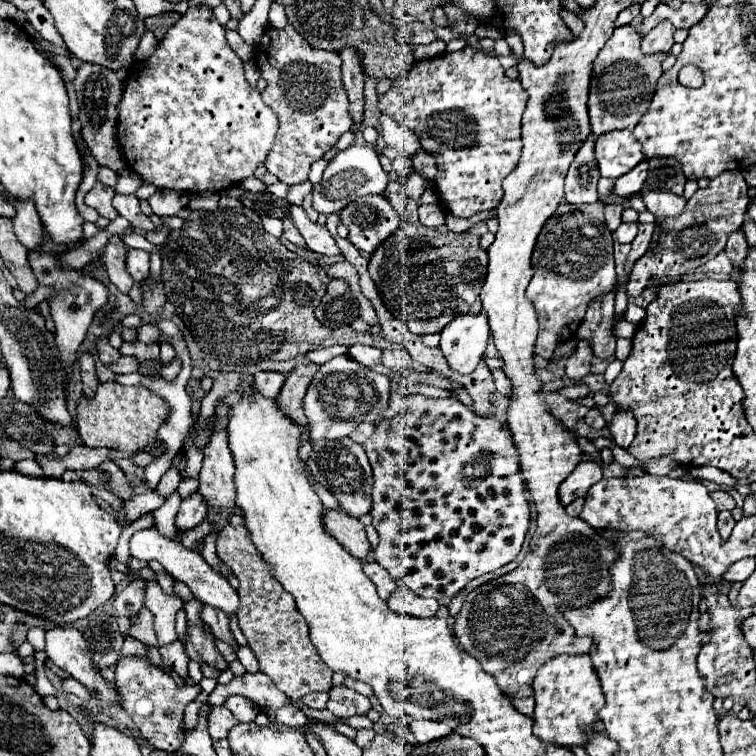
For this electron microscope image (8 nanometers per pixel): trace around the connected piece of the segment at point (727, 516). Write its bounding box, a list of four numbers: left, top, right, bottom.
[718,511,734,539]

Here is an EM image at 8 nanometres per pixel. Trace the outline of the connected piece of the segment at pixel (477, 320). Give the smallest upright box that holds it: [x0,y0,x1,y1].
[440,311,490,375]

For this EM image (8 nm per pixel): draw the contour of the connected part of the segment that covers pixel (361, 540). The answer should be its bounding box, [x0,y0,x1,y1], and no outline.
[324,511,370,561]

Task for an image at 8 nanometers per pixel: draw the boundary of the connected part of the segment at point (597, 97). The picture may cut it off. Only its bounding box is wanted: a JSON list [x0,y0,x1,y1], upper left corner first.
[588,25,666,135]

